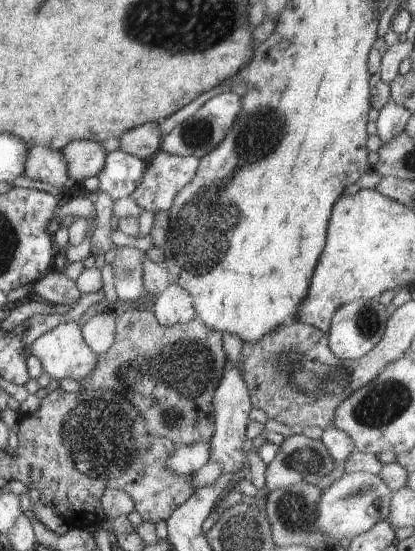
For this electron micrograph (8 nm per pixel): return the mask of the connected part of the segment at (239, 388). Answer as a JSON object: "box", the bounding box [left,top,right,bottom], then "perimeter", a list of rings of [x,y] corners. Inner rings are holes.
{"box":[210,354,252,473],"perimeter":[[[226,354],[226,366],[224,366],[224,374],[222,380],[212,396],[213,414],[214,414],[214,435],[210,442],[210,461],[220,462],[222,464],[223,473],[240,472],[246,466],[246,452],[244,452],[244,441],[246,440],[246,429],[249,425],[249,415],[252,410],[251,400],[247,384],[244,383],[242,373],[234,362],[228,358]]]}

